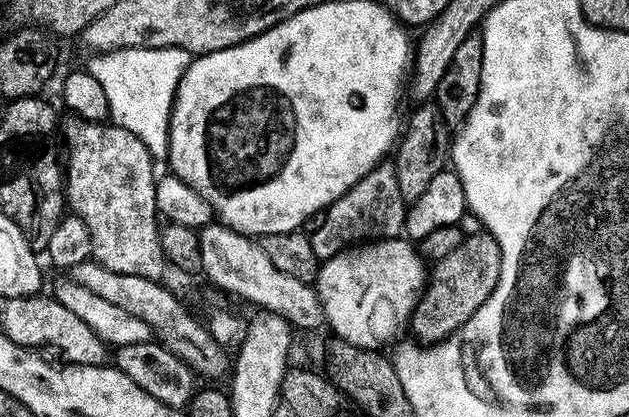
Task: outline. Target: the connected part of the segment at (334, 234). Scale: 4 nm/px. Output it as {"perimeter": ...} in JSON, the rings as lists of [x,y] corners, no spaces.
{"perimeter":[[[390,163],[380,165],[327,210],[324,228],[311,236],[317,262],[329,261],[355,245],[399,238],[406,229],[407,210],[408,206],[398,189],[395,166]]]}

